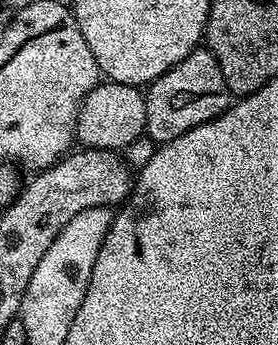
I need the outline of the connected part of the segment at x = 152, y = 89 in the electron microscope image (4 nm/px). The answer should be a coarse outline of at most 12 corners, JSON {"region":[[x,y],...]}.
{"region":[[211,50],[146,86],[152,142],[185,135],[233,101]]}

